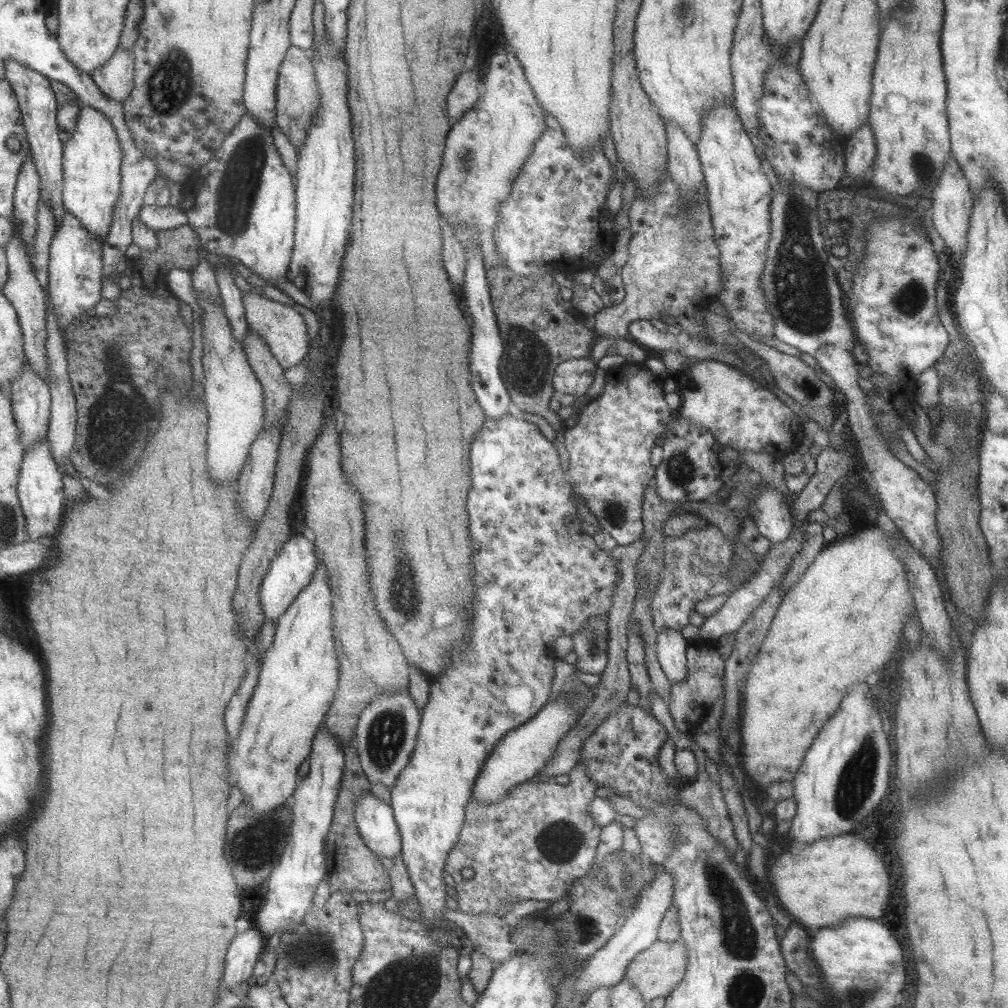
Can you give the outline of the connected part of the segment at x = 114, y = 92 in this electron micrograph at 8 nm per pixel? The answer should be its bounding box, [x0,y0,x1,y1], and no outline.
[90,46,134,103]

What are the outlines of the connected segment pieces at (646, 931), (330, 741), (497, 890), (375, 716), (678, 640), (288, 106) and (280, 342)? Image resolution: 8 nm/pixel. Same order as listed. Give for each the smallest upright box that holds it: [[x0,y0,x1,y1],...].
[[573,870,673,998],[254,724,344,938],[444,765,601,918],[353,692,420,790],[656,628,688,684],[274,46,319,154],[241,292,307,368]]

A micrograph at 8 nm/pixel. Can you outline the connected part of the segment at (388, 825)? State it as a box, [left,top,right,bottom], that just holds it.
[354,792,400,860]

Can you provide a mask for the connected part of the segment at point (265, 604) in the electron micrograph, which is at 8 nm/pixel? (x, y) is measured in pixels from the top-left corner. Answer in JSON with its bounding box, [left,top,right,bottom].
[258,534,317,623]

